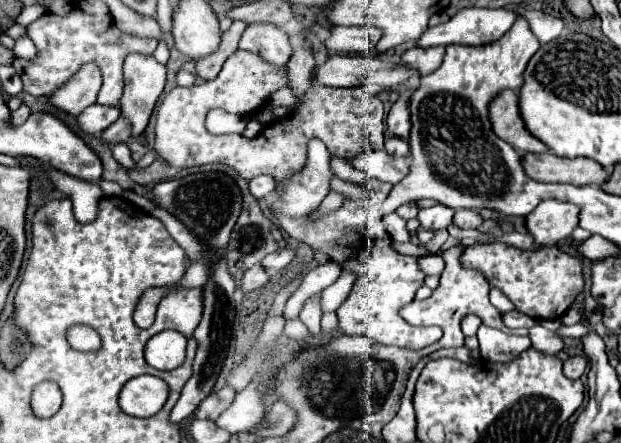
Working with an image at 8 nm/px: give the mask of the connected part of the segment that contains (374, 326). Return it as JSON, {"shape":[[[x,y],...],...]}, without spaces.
{"shape":[[[368,178],[362,186],[366,188],[368,198],[364,198],[364,200],[344,198],[344,204],[338,210],[328,212],[328,214],[324,214],[318,220],[312,220],[310,214],[308,216],[302,216],[302,218],[278,216],[278,212],[274,212],[274,214],[276,214],[280,226],[286,230],[286,234],[290,238],[312,246],[312,250],[324,252],[332,262],[336,262],[344,270],[354,272],[354,276],[356,276],[354,288],[352,288],[348,300],[336,312],[338,314],[338,320],[340,320],[340,330],[344,334],[350,334],[350,336],[368,336],[374,342],[383,345],[394,345],[403,348],[424,348],[424,346],[436,342],[442,336],[442,330],[440,328],[416,328],[416,326],[412,326],[406,322],[404,318],[400,318],[400,314],[398,314],[406,304],[410,304],[414,300],[416,290],[420,286],[424,286],[424,274],[416,268],[416,260],[412,256],[398,254],[392,248],[392,238],[384,230],[384,224],[382,224],[382,216],[384,216],[382,214],[382,202],[386,200],[386,196],[390,194],[390,190],[394,186],[392,184],[386,184],[386,182],[380,182],[380,180],[374,180],[374,178]]]}

